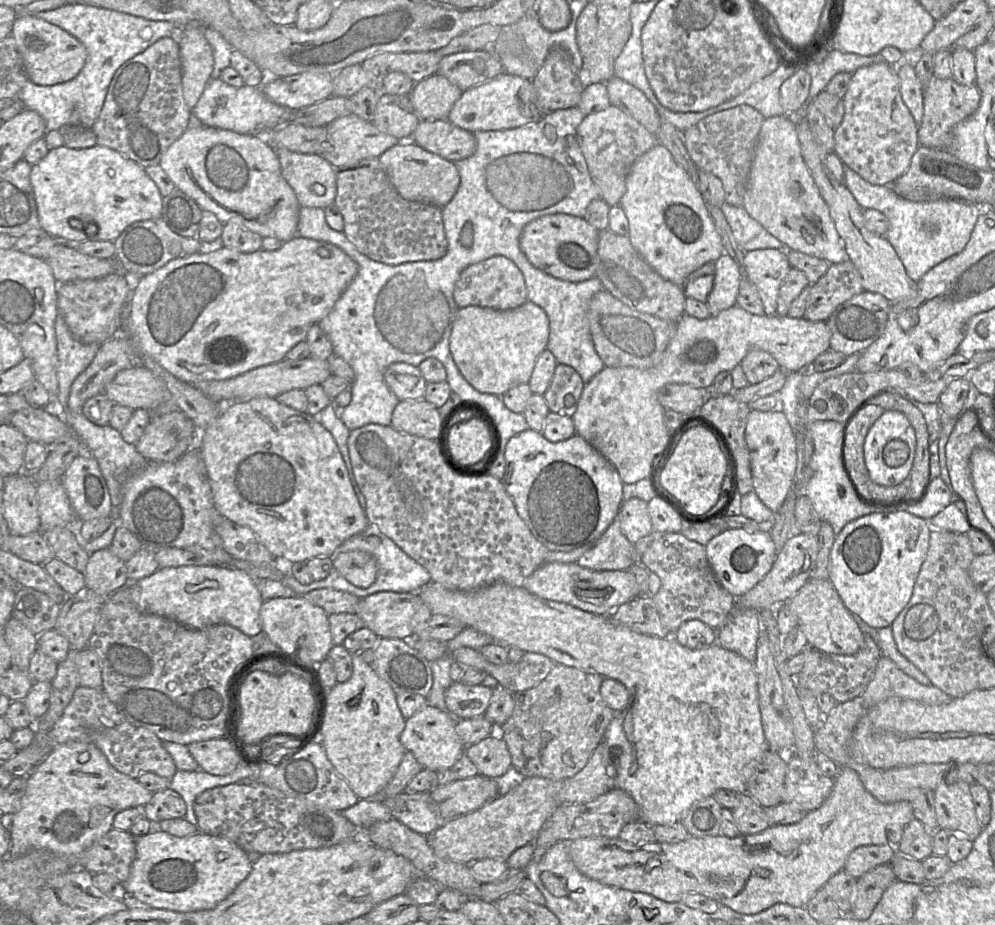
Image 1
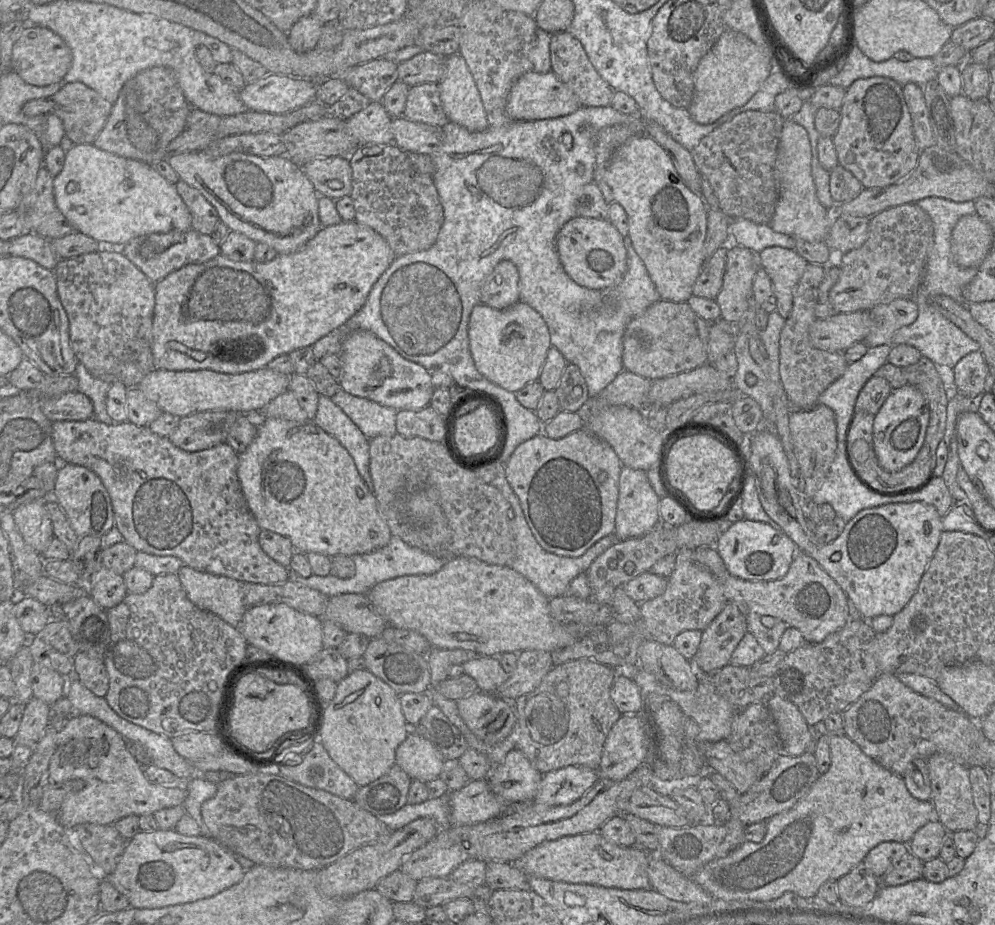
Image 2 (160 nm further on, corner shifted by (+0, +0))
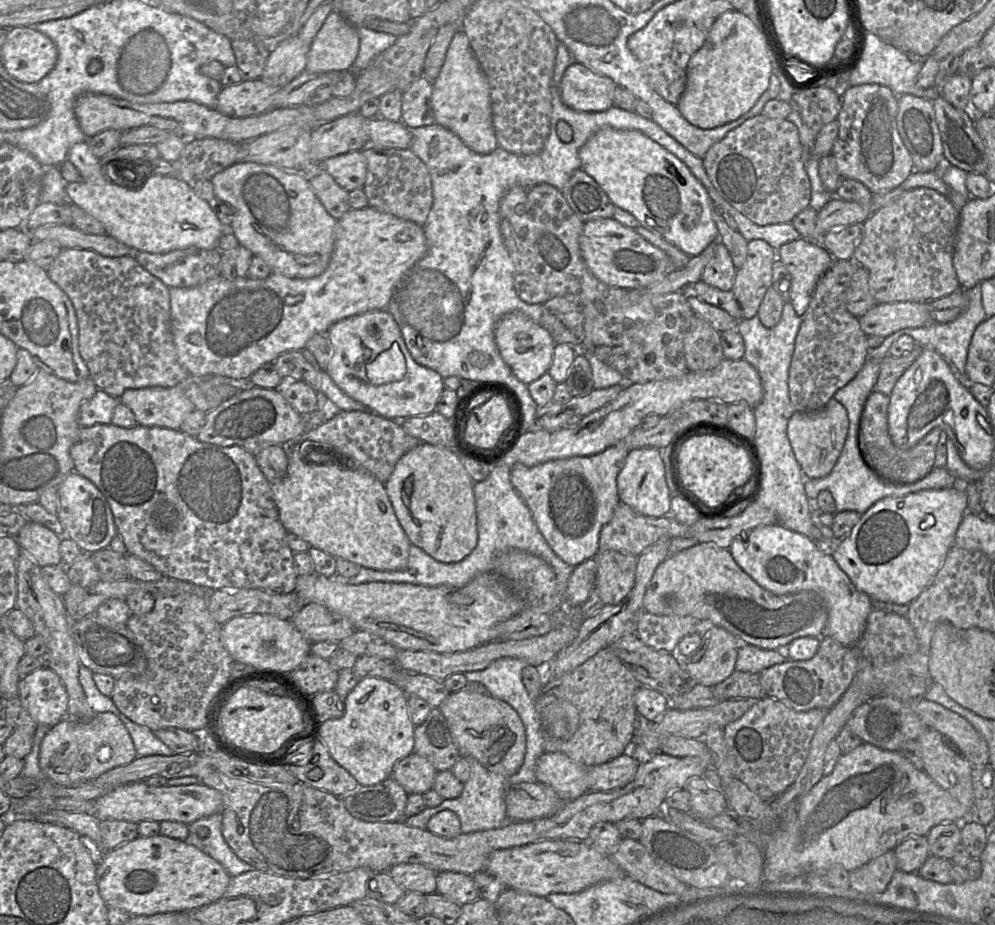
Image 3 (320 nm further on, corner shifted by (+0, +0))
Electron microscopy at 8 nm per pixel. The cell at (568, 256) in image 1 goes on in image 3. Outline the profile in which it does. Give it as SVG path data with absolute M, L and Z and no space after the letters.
M613 218L584 223L579 239L581 255L589 271L602 283L621 289L644 288L663 280L674 271L668 255L652 245L635 230Z

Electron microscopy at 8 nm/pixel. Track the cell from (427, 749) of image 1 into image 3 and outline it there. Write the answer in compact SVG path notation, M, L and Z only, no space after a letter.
M412 752L395 763L392 777L409 794L423 794L433 789L437 772L427 758Z

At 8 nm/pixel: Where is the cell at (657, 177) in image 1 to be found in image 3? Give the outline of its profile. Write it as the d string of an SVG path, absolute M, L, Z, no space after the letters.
M602 128L579 149L579 158L581 168L597 182L615 207L632 214L641 227L658 232L690 258L718 241L718 229L712 218L715 210L705 187L681 160L640 131Z

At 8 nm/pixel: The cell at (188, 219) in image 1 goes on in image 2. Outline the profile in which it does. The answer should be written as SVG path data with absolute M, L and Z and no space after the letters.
M179 180L175 187L191 214L192 230L201 234L212 234L220 223L219 215L213 205L199 190L182 180Z

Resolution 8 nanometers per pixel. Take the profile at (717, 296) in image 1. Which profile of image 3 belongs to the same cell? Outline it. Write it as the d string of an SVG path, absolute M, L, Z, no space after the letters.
M763 240L748 242L747 255L741 268L736 270L731 291L742 312L742 319L757 314L761 301L772 284L772 267L777 250Z

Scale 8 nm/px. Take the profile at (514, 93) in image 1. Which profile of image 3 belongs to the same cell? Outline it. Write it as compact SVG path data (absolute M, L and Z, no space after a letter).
M574 62L564 72L559 85L562 102L577 111L598 112L613 106L613 92L618 85L609 77L598 74L585 65Z

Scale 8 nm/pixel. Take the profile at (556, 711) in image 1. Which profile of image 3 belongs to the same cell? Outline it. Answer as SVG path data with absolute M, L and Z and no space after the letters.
M611 648L600 650L571 672L550 680L534 700L544 753L563 753L587 768L626 753L635 737L634 694L640 686Z

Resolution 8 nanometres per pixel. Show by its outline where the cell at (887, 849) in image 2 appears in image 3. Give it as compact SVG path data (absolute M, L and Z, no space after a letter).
M910 837L893 850L897 868L905 873L917 873L931 856L927 837Z

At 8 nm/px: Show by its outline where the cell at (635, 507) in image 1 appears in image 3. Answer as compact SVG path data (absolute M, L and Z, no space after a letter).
M666 446L664 449L648 447L629 451L617 477L619 502L644 516L662 517L669 515L671 511L672 496L666 480L662 450L666 454Z

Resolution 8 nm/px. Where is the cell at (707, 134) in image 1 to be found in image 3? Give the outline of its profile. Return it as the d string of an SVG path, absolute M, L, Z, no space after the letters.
M763 115L754 116L735 129L729 131L719 142L712 145L702 158L703 166L714 189L718 195L726 201L732 208L741 213L747 219L758 226L767 226L780 223L791 223L794 217L809 206L811 196L811 185L805 168L806 153L799 141L798 130L794 124L787 119L767 118Z

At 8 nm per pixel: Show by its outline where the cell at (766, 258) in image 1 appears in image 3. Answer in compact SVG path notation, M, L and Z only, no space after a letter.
M803 238L782 245L777 250L777 259L785 265L789 274L788 302L802 317L818 280L837 260L820 242Z

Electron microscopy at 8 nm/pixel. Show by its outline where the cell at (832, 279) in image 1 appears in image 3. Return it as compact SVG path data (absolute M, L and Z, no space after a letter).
M919 187L904 192L898 199L865 220L861 225L862 237L852 259L867 269L869 290L877 304L929 302L962 289L953 265L959 211L947 196L934 189Z

